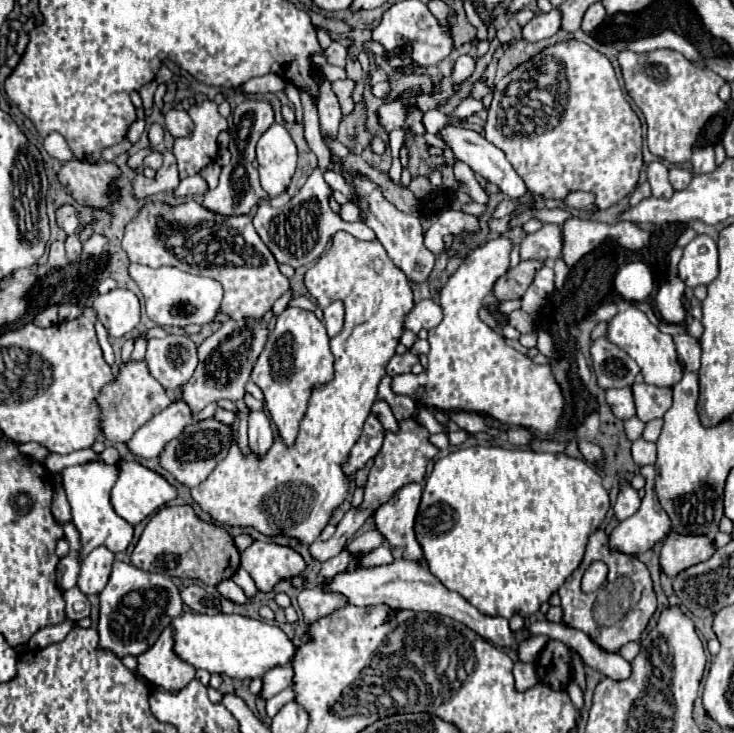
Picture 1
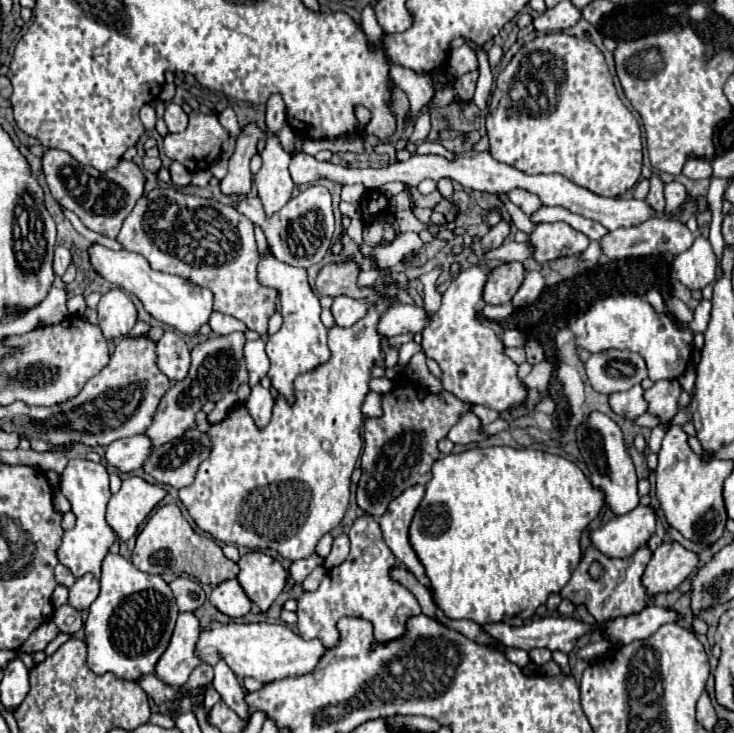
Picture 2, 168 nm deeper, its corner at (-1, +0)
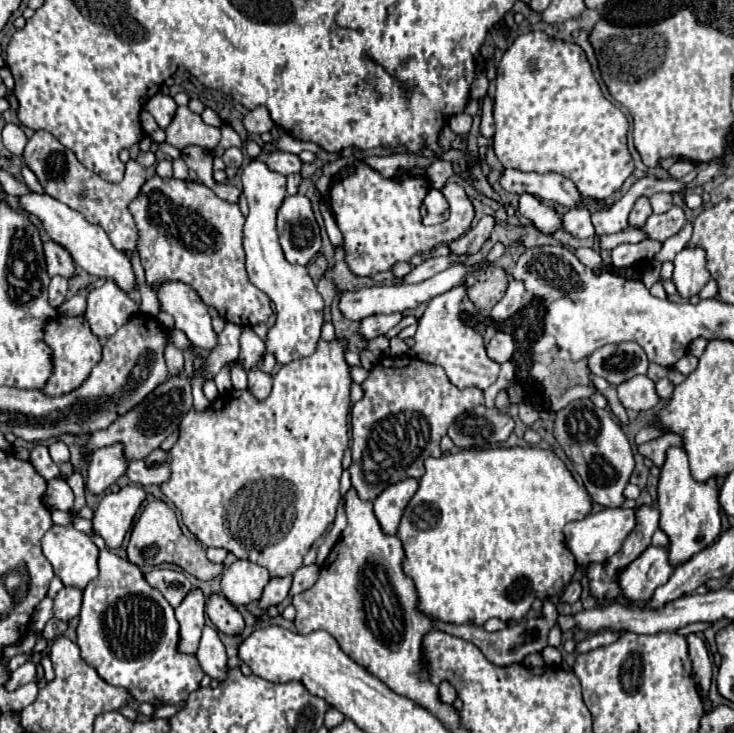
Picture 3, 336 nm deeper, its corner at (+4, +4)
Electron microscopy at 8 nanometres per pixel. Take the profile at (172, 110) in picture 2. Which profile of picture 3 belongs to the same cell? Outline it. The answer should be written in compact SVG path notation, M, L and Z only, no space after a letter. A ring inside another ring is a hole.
M155 94L151 96L151 100L147 100L145 104L145 110L151 112L151 116L155 118L155 122L161 126L161 128L167 128L175 116L175 110L177 110L177 104L171 96L163 96L163 94Z

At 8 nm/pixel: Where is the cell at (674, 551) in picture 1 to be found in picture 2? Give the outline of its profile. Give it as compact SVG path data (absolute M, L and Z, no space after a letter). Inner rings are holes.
M664 542L654 550L642 584L648 594L672 592L696 570L696 566L698 554L686 550L678 542Z

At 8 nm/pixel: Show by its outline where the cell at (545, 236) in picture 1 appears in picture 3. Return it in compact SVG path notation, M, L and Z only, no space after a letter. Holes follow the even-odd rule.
M577 206L571 208L565 216L563 216L563 230L571 232L577 238L589 238L595 236L595 228L591 222L591 212L587 206Z

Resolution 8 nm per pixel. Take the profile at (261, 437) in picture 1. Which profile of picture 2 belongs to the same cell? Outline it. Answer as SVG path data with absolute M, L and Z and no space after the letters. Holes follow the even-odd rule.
M256 384L252 388L250 398L246 400L246 408L248 408L248 412L254 418L254 422L256 422L258 428L264 428L270 422L270 418L272 418L272 406L274 406L274 400L272 400L270 390L266 390L260 384Z

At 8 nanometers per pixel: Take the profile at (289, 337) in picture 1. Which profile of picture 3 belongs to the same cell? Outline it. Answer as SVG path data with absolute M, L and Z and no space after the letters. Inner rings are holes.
M251 160L241 174L243 192L249 202L249 214L243 226L243 248L247 254L249 280L263 290L277 308L277 322L267 334L267 352L275 354L277 362L289 364L291 358L311 356L317 348L321 326L323 326L323 298L317 292L307 266L289 264L283 256L279 236L275 230L275 216L285 198L285 178L271 172L261 160Z

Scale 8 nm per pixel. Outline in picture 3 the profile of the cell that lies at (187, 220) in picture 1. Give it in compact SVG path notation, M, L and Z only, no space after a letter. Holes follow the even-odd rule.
M155 174L153 178L149 178L149 180L143 184L139 196L131 202L129 208L131 208L131 214L133 214L135 224L137 224L137 230L139 230L139 256L141 256L141 264L143 264L143 268L145 268L147 284L149 284L153 290L155 290L159 284L163 284L163 282L185 282L185 284L189 284L191 288L195 288L195 292L199 294L199 298L201 298L207 306L215 308L215 310L219 312L219 316L225 318L227 322L233 322L233 324L239 324L239 326L255 326L255 324L267 322L267 318L273 314L273 310L271 310L271 300L269 300L269 296L267 296L265 292L261 292L257 286L253 286L253 284L249 282L249 278L247 278L247 272L245 272L245 252L243 252L243 222L245 222L245 216L241 214L241 210L239 210L237 204L231 204L231 202L227 202L227 200L219 200L211 188L207 188L207 186L203 186L203 184L199 184L199 182L193 182L193 180L177 180L177 178L161 178L161 176Z

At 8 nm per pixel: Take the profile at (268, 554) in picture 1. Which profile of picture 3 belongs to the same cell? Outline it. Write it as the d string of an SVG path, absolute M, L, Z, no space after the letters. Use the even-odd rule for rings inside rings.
M237 560L221 578L221 596L227 598L233 606L245 606L259 600L263 588L269 582L269 572L249 560Z

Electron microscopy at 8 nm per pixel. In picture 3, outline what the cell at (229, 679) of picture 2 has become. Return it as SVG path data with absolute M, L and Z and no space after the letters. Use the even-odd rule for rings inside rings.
M211 626L203 628L203 636L197 650L197 660L205 674L223 682L227 678L227 654L225 646L217 636L217 630Z

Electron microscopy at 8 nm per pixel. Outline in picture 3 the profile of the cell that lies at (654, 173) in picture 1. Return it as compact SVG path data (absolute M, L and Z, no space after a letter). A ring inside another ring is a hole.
M639 198L629 214L629 226L631 228L643 228L647 216L651 216L651 204L649 198Z

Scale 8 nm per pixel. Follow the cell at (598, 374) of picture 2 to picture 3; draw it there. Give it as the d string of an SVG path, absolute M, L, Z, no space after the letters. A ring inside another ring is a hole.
M635 342L605 344L589 356L589 370L609 384L617 386L637 374L645 374L649 366L647 354Z

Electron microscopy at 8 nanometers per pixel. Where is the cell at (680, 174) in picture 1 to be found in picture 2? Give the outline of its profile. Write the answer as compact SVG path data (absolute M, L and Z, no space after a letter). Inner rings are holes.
M672 180L666 184L664 188L664 196L666 196L666 212L676 210L680 204L684 204L688 200L688 192L684 188L684 184Z

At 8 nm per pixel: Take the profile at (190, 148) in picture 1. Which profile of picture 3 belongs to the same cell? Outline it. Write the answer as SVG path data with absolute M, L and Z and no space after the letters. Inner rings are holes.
M179 106L171 124L165 128L167 144L183 150L189 144L195 144L205 150L213 150L221 140L221 130L207 126L199 114L191 112L187 106Z

